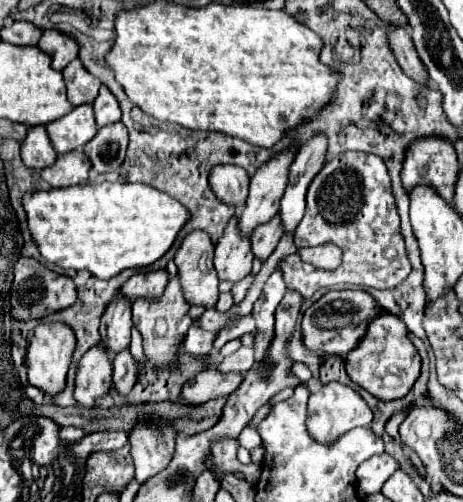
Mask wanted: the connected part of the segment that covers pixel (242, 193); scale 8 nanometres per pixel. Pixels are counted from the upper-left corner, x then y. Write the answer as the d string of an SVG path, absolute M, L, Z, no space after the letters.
M214 165L208 183L216 197L232 207L242 207L248 197L248 173L238 165Z

